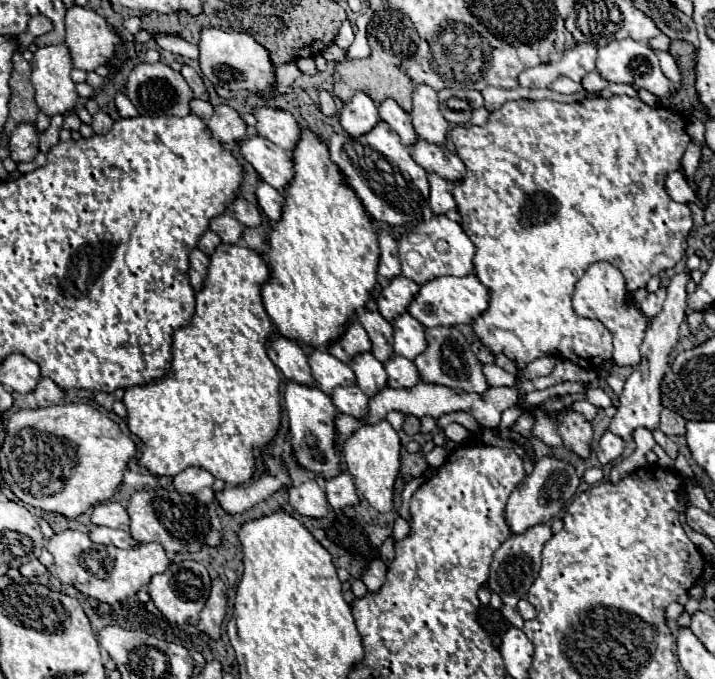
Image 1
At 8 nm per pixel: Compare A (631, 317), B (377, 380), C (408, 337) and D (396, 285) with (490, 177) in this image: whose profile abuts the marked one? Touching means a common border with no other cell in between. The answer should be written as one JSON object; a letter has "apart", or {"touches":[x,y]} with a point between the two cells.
{"A":{"touches":[593,318]},"B":"apart","C":"apart","D":"apart"}

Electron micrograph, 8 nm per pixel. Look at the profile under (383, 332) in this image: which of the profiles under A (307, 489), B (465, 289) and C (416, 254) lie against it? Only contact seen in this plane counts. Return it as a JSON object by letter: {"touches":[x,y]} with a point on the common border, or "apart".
{"A":"apart","B":"apart","C":"apart"}

